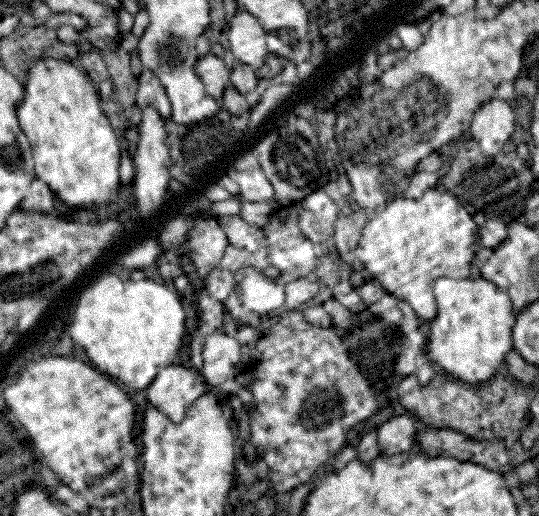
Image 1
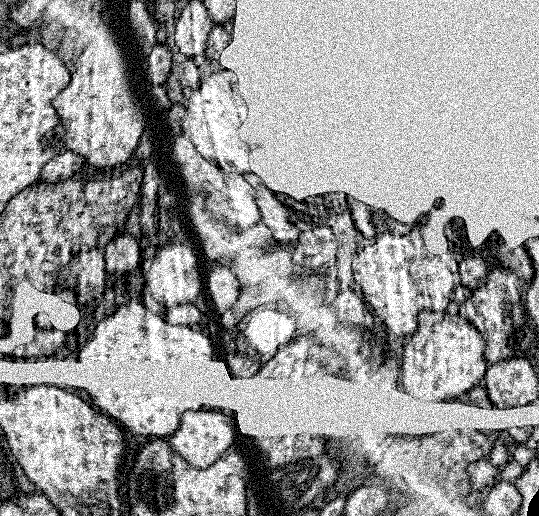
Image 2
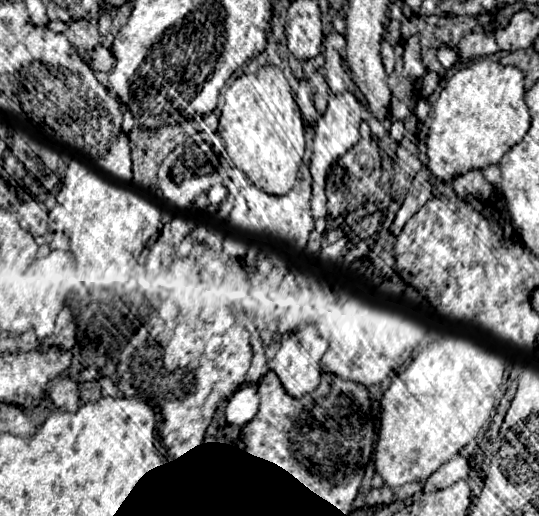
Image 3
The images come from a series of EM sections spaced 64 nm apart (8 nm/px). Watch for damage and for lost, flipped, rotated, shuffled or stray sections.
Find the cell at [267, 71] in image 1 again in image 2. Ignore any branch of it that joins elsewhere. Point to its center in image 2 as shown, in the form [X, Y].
[217, 43]

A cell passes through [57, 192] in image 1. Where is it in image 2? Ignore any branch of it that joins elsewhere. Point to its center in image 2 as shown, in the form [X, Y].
[101, 100]

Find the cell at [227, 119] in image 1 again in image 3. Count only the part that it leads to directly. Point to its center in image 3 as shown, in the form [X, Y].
[351, 182]

